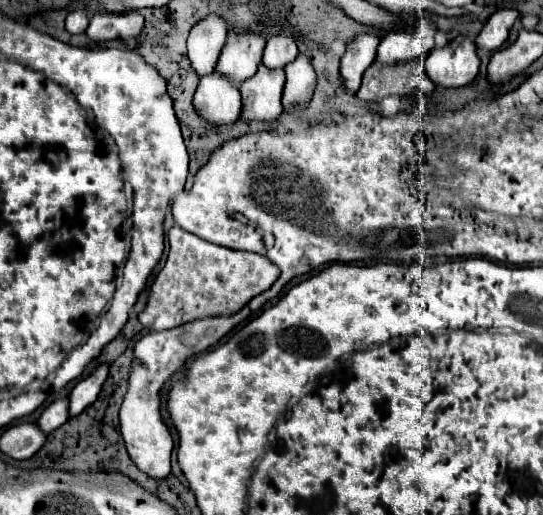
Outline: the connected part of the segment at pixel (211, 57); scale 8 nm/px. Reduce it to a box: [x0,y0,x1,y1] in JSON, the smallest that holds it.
[187,16,227,76]

